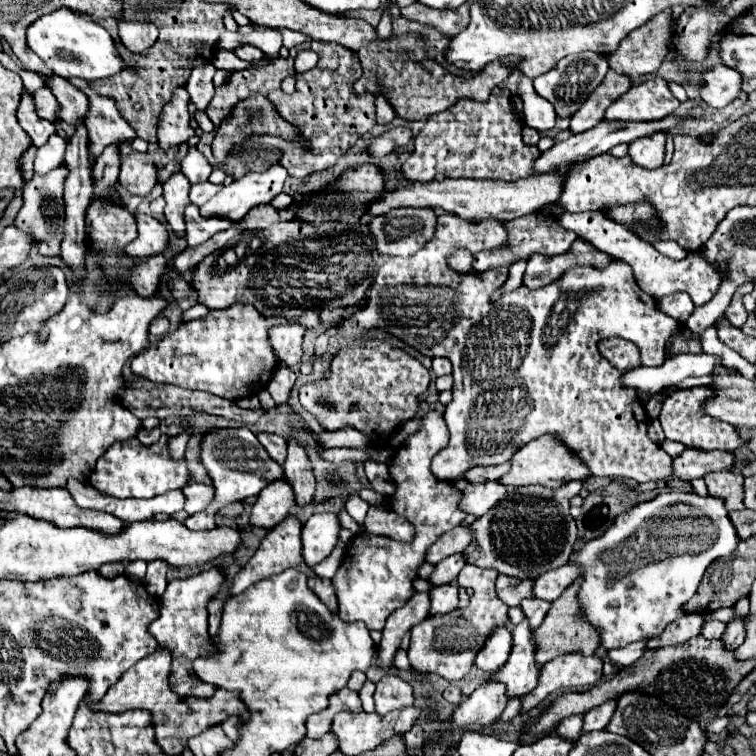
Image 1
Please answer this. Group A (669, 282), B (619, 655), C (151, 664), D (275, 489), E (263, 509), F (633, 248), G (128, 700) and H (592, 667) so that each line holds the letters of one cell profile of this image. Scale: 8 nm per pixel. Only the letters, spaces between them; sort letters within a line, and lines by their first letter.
A F
B
C G
D E
H

